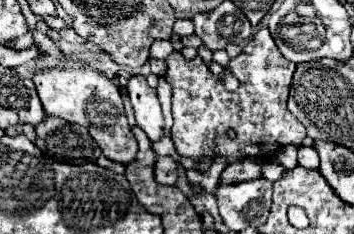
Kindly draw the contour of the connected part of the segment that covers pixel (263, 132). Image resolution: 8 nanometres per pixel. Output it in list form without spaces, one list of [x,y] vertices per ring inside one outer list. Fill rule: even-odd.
[[[260,28],[250,38],[250,42],[244,46],[242,54],[236,56],[236,58],[230,58],[228,70],[240,82],[240,88],[236,92],[228,92],[224,88],[224,82],[222,82],[224,74],[214,76],[200,56],[196,56],[194,60],[186,60],[180,52],[172,52],[166,58],[166,66],[168,66],[168,70],[166,70],[164,78],[172,86],[172,116],[174,116],[172,140],[174,140],[174,146],[176,146],[180,156],[188,156],[194,162],[200,162],[204,158],[226,158],[226,162],[232,164],[232,162],[238,162],[242,158],[268,160],[268,158],[272,158],[272,154],[278,148],[288,146],[288,144],[302,146],[302,140],[306,138],[306,130],[286,108],[286,100],[288,100],[288,92],[290,92],[290,82],[292,82],[292,74],[294,74],[296,64],[286,60],[280,54],[280,50],[276,48],[268,28]],[[228,130],[234,130],[236,138],[230,138]]]

